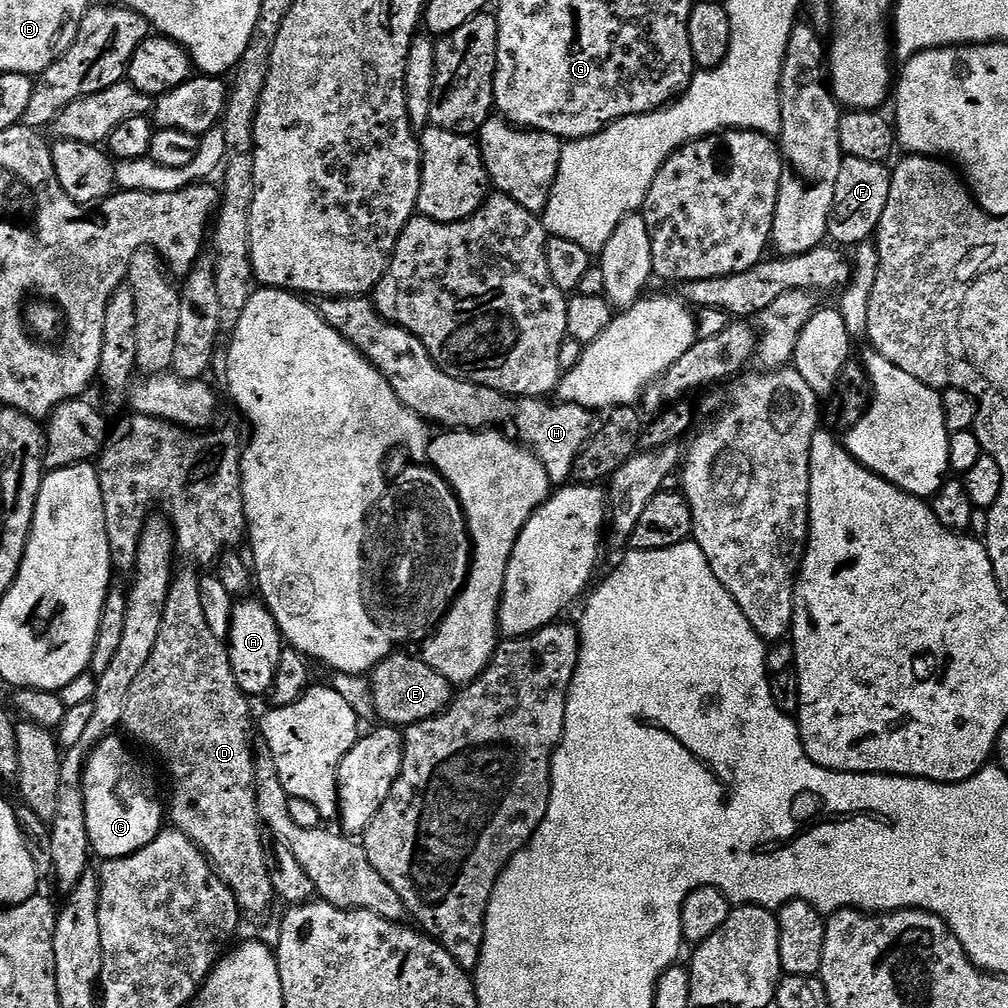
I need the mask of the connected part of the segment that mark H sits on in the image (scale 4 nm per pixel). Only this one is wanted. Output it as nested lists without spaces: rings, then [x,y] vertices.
[[[333,296],[319,301],[318,311],[320,317],[327,322],[350,346],[354,346],[365,356],[367,360],[390,382],[394,394],[404,403],[409,412],[415,414],[421,421],[433,420],[444,430],[499,430],[509,440],[519,441],[525,448],[531,448],[532,452],[542,462],[542,466],[548,475],[548,481],[554,486],[564,486],[572,480],[572,470],[578,454],[586,446],[588,437],[594,431],[592,424],[593,409],[583,408],[577,404],[547,404],[544,398],[517,398],[507,396],[504,392],[490,390],[490,386],[475,384],[462,378],[454,378],[446,374],[434,362],[434,358],[422,346],[422,342],[414,334],[396,324],[389,324],[376,309],[371,299],[363,296]]]

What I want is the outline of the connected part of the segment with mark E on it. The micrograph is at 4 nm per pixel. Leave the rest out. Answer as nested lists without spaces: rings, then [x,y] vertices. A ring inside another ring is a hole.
[[[407,651],[388,656],[370,673],[376,715],[388,726],[407,726],[434,718],[445,712],[454,699],[454,685],[450,681],[442,678],[423,658],[415,660],[404,652]]]

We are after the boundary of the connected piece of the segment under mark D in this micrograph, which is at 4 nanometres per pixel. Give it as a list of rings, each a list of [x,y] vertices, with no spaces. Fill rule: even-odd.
[[[186,567],[173,575],[170,594],[163,608],[162,630],[158,630],[154,654],[150,654],[146,666],[142,666],[142,674],[138,674],[134,686],[130,686],[126,710],[122,713],[122,728],[164,763],[172,779],[172,797],[166,800],[171,827],[186,834],[200,847],[216,875],[234,894],[241,913],[253,912],[260,916],[274,904],[274,893],[270,870],[266,870],[266,832],[256,805],[254,720],[252,724],[252,708],[248,705],[251,703],[234,678],[227,643],[214,638],[204,617],[201,575],[197,574],[197,569]]]

